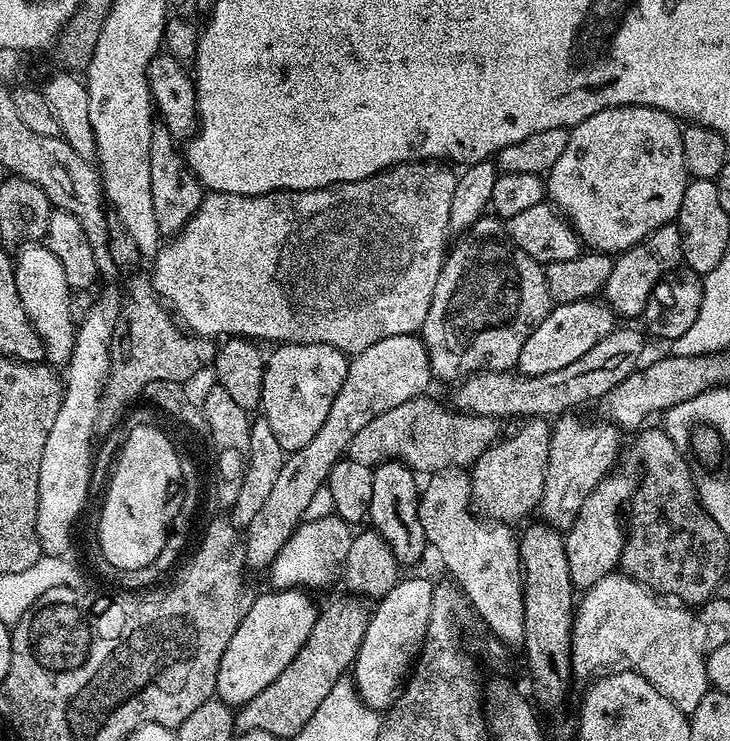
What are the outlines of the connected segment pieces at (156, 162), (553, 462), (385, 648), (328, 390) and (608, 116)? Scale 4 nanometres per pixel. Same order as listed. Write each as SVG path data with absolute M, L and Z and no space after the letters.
M163 126L153 127L150 134L150 198L154 198L154 222L158 222L161 237L171 238L180 232L204 201L206 192L200 180L188 169L178 142Z
M565 414L555 421L552 428L552 445L550 446L550 458L546 462L546 482L542 482L542 498L538 509L538 516L543 523L549 524L557 532L564 534L578 518L578 510L582 510L582 502L602 482L602 478L613 471L616 455L620 452L621 429L611 422L599 422L583 420L580 414Z
M412 576L409 580L400 578L371 609L366 634L354 665L356 693L366 706L387 710L404 691L404 685L420 655L420 648L424 645L426 626L430 626L433 587L433 581L423 580L420 576Z
M281 344L273 349L264 362L260 408L262 418L270 422L270 430L278 437L278 446L291 454L302 450L326 422L334 397L342 390L349 357L325 344Z
M623 104L622 106L614 106L606 110L598 110L598 114L590 114L590 118L586 118L581 124L576 125L575 128L569 131L566 151L562 153L562 158L558 158L558 162L554 162L554 166L546 174L547 199L555 205L560 215L571 224L572 229L579 234L581 241L589 249L609 254L625 252L627 248L642 242L642 238L646 238L651 232L658 230L658 226L673 223L676 215L680 213L682 198L686 194L686 186L690 179L688 167L682 154L681 131L681 125L675 116L671 116L668 112L663 112L657 108L642 106L641 104Z

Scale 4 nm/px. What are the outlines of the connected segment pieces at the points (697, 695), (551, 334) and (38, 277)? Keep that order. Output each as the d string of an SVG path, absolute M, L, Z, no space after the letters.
M617 570L611 572L609 576L602 577L598 582L594 582L594 586L583 589L581 598L574 608L572 617L572 675L584 679L584 682L591 681L593 678L607 673L609 670L615 669L617 666L623 665L625 669L642 674L642 678L646 678L646 682L650 682L650 686L654 686L654 690L658 690L666 698L670 698L670 702L674 702L674 706L678 706L678 710L682 710L685 714L690 714L697 706L698 702L702 702L704 695L710 691L708 682L708 666L706 663L705 653L702 651L696 634L696 622L693 613L687 607L681 606L676 602L669 602L667 599L661 598L657 593L653 592L644 584L639 584L637 580L631 580L629 576L625 576L623 572Z
M596 298L555 305L547 318L534 330L534 334L526 338L526 346L522 346L522 354L518 354L516 363L519 375L550 374L550 370L562 370L562 366L570 366L570 362L582 358L586 350L591 350L596 343L602 342L602 338L606 338L606 334L610 334L617 324L616 313Z
M37 242L21 247L14 256L14 271L18 298L22 298L22 310L44 343L44 360L53 366L67 365L76 345L77 325L71 320L70 298L73 288L66 282L66 273L58 258L48 249L47 243Z

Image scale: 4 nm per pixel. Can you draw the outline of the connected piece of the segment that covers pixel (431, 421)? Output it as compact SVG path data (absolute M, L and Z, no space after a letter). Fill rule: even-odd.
M427 395L415 396L410 402L402 402L402 406L394 406L394 410L386 410L386 414L378 414L374 422L366 422L358 434L350 442L346 456L354 462L362 462L362 466L372 468L383 460L401 460L417 474L431 474L452 470L468 470L476 463L491 444L501 439L501 421L494 416L469 416L467 412L458 412L455 407L443 408L436 400L428 400Z

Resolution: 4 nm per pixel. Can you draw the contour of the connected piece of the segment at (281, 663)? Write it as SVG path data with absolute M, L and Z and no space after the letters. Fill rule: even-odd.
M298 588L267 591L249 603L218 666L216 696L229 706L242 706L250 702L250 698L262 694L262 690L266 690L266 686L294 662L294 654L302 650L306 638L310 638L310 630L314 630L318 604L308 597L311 595L307 591Z

